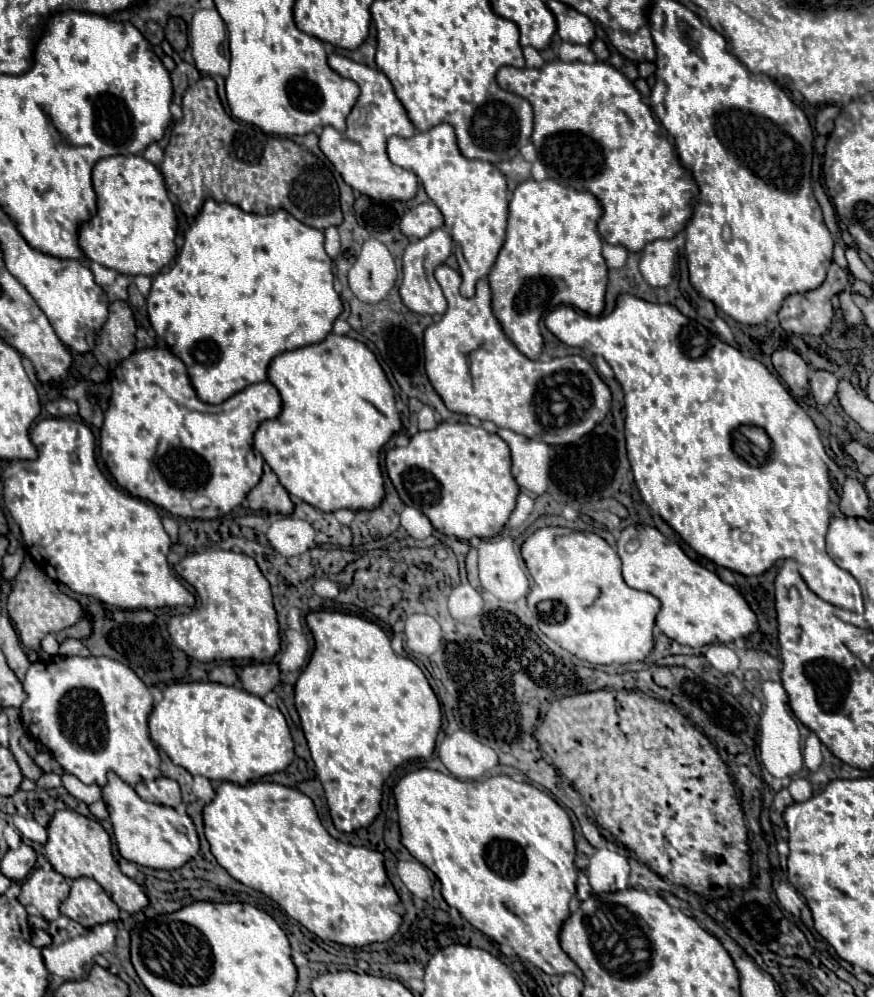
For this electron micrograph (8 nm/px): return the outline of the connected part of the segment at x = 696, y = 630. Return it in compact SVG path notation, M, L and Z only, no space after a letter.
M627 526L617 540L617 552L623 560L625 582L661 600L657 626L671 640L699 648L749 638L757 630L757 616L745 598L717 574L693 562L677 544L667 542L657 528Z

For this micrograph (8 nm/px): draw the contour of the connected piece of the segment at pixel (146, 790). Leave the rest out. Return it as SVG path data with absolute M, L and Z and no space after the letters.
M157 778L151 782L141 782L135 788L137 794L144 800L161 804L161 806L171 806L177 808L181 804L181 792L179 792L179 784L175 780L169 778Z

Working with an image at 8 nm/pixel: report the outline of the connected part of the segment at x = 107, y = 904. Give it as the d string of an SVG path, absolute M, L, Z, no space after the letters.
M79 878L71 882L71 892L61 904L61 914L91 928L95 924L117 920L119 908L95 880Z

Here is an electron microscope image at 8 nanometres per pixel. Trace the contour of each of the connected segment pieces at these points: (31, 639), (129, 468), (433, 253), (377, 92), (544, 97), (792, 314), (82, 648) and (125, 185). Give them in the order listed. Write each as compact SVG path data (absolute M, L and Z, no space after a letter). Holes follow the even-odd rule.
M27 560L23 564L23 568L19 570L15 582L13 582L13 588L11 588L11 594L7 598L7 612L9 612L9 618L19 634L19 640L23 642L25 648L29 650L35 650L39 660L47 662L51 656L45 654L41 650L41 640L43 636L47 636L49 632L59 632L63 628L69 628L73 624L77 624L83 616L83 608L77 600L65 596L59 588L57 588L57 582L51 580L33 560Z
M147 348L143 352L135 352L131 354L127 360L123 360L123 364L119 364L117 370L111 372L111 408L105 412L105 422L103 422L103 428L101 428L101 436L99 436L99 446L101 446L101 456L109 468L109 472L113 474L113 478L117 480L117 484L121 488L125 488L129 494L141 498L141 500L149 500L165 510L169 510L173 516L181 516L181 518L221 518L225 514L229 514L235 506L239 506L243 502L243 498L247 496L247 492L259 482L261 474L263 474L263 458L259 454L253 452L253 434L255 430L259 428L259 424L269 418L277 418L279 412L281 412L281 396L277 392L277 388L271 384L271 382L259 382L259 384L251 384L247 386L243 392L237 392L235 396L231 396L229 400L225 400L223 404L205 404L199 400L193 384L189 382L189 374L187 374L187 368L185 364L175 356L171 354L169 350L165 348ZM197 496L205 496L209 498L209 506L201 508L201 510L193 510L191 506L191 500L197 498Z
M437 228L429 236L411 242L405 248L405 254L403 254L403 282L401 282L399 294L401 294L403 304L409 310L413 310L417 314L429 314L429 316L445 314L447 300L445 300L445 296L441 292L441 286L437 284L433 272L439 264L443 264L449 258L451 248L453 248L453 240L451 240L451 234L445 228Z
M329 54L329 66L341 74L343 78L351 78L359 84L361 96L357 98L349 118L347 118L347 130L337 132L331 126L325 126L319 146L323 154L333 162L337 172L343 176L343 180L353 188L359 190L365 196L371 196L375 200L411 200L417 192L417 176L409 170L403 170L401 166L395 166L387 156L387 140L391 136L403 136L409 138L415 134L415 126L411 124L407 110L397 100L393 86L389 78L375 68L369 68L367 64L353 62L339 54Z
M553 60L541 68L503 66L497 72L497 82L503 90L509 90L531 102L535 112L531 142L535 144L539 160L545 164L549 178L563 186L585 190L597 196L603 206L599 234L605 242L639 252L647 242L673 238L687 226L693 216L695 196L699 192L697 182L681 164L671 140L655 122L651 108L641 100L635 84L627 80L617 68L605 62L585 64Z
M835 262L829 268L827 280L805 294L791 294L785 298L779 310L779 322L783 330L793 334L815 334L821 336L831 326L833 294L849 286L849 272L839 268Z
M73 638L63 642L63 646L59 648L59 654L61 656L91 656L89 648L81 640L73 640Z
M139 154L101 158L93 166L93 188L97 192L97 214L79 230L79 246L91 262L103 264L127 276L137 276L137 274L155 276L161 268L165 268L175 258L177 252L175 208L167 196L167 188L161 172L151 162L147 162Z

